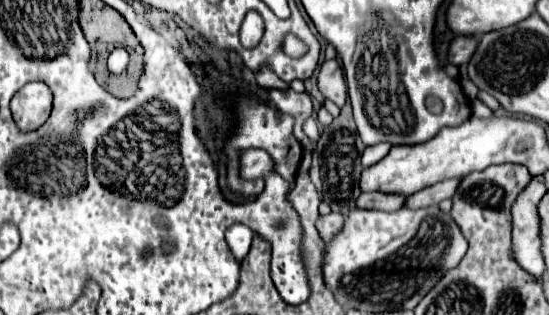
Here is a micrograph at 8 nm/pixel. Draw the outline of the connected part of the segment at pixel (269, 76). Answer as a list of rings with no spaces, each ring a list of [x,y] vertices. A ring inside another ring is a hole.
[[[263,69],[263,71],[257,73],[255,77],[257,77],[257,83],[259,83],[261,87],[277,87],[277,89],[282,90],[289,88],[289,83],[281,81],[281,79],[279,79],[273,71],[269,71],[269,69]]]

